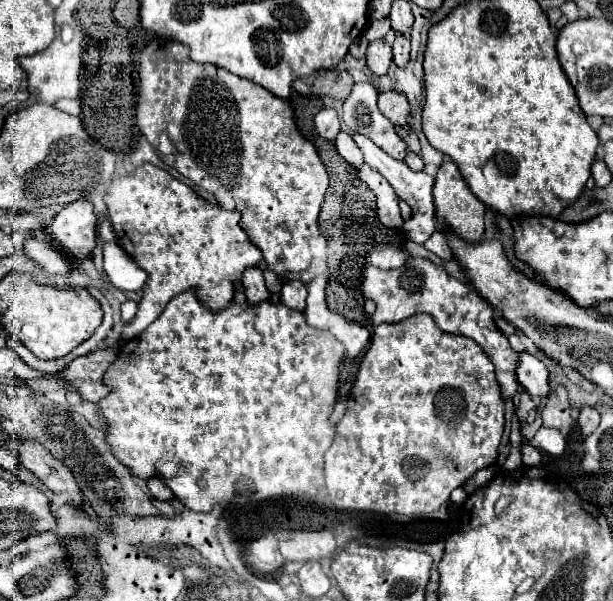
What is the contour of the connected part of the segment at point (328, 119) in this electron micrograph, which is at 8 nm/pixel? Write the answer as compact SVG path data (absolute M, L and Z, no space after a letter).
M322 109L316 117L314 117L314 127L318 131L320 137L334 141L338 131L340 131L340 119L336 115L334 109Z

